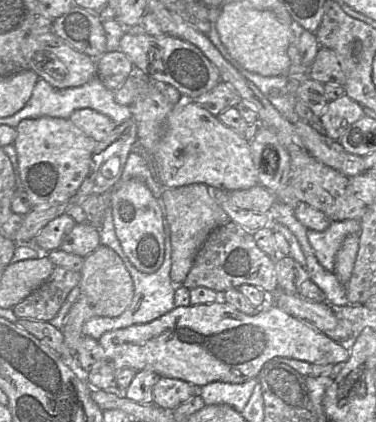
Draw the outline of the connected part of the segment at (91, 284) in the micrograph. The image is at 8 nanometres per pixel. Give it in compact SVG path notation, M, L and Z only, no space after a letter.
M100 244L95 250L93 250L90 254L85 256L84 260L83 260L83 266L82 266L80 273L81 273L81 279L79 282L80 295L79 295L78 299L76 300L76 302L70 308L70 310L64 320L64 327L62 328L62 331L64 334L65 345L74 353L75 357L76 357L76 352L77 352L78 346L79 346L79 340L81 339L81 337L83 335L83 333L82 333L83 324L92 317L118 317L118 316L120 316L122 313L124 313L127 310L127 308L129 307L129 305L133 299L133 296L134 296L134 285L133 285L133 280L131 278L131 275L129 274L129 272L128 272L127 268L125 267L120 256L113 249L111 249L108 246Z

